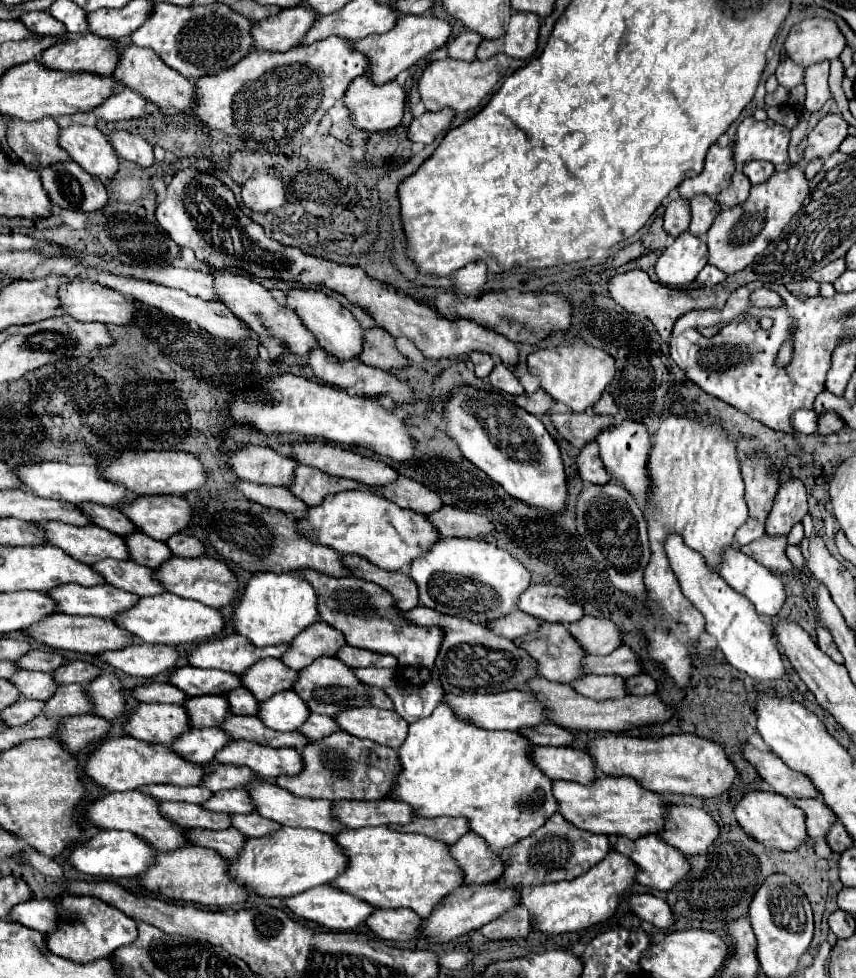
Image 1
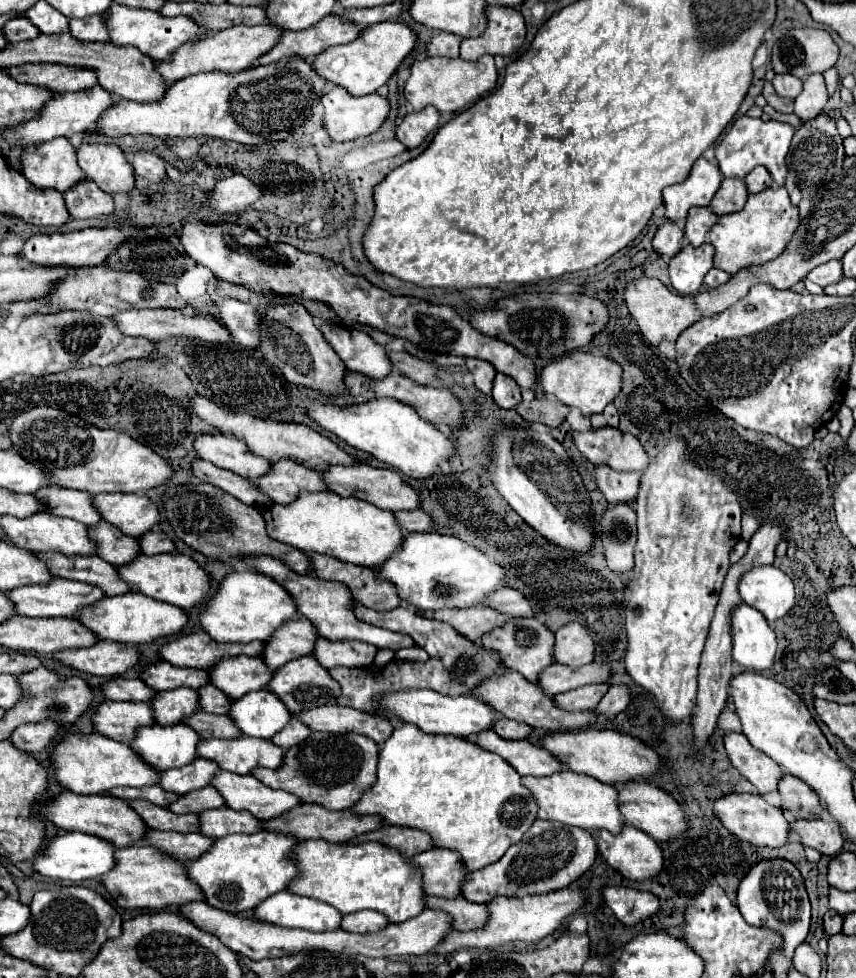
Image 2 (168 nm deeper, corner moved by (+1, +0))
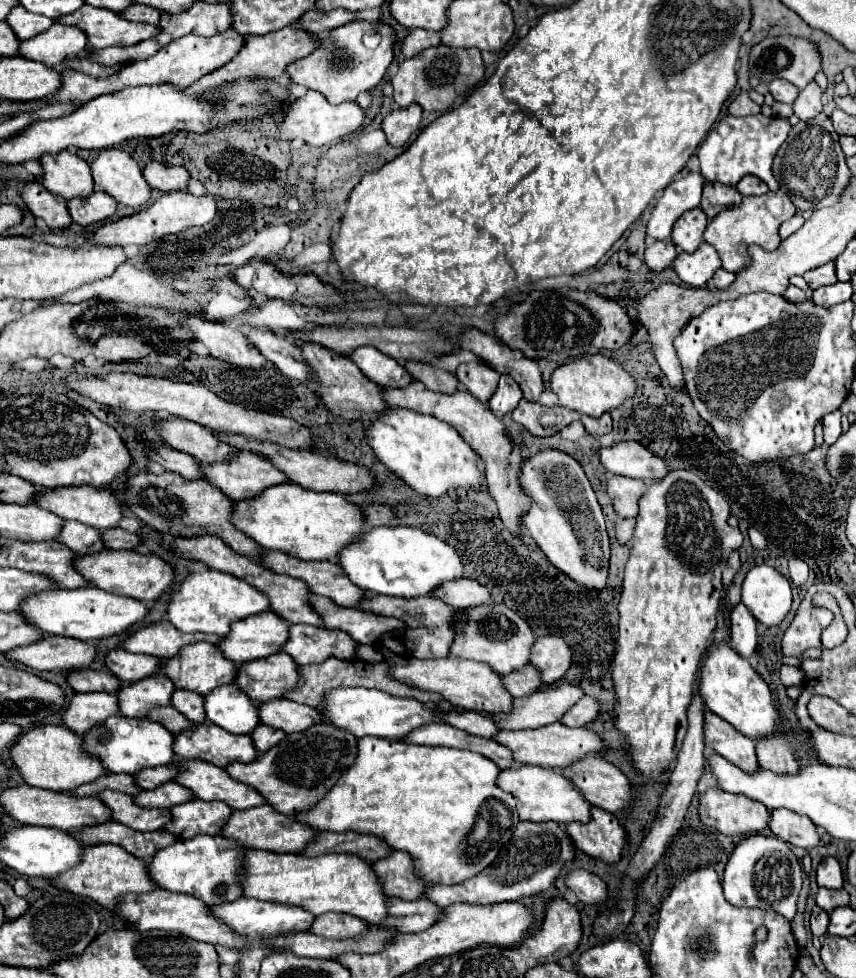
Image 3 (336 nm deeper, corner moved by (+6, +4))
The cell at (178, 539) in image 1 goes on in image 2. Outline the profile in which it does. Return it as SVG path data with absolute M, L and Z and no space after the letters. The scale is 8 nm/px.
M150 531L146 537L140 537L140 549L144 555L158 555L158 553L174 553L174 541L162 531Z

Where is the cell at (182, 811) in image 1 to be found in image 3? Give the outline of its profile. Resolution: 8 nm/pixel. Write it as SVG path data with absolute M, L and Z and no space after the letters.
M103 791L97 795L111 811L111 819L127 825L135 831L157 831L169 821L169 809L143 809L135 807L131 795L117 793L117 791Z

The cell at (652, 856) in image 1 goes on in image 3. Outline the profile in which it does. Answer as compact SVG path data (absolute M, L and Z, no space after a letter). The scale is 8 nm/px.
M591 807L591 819L587 823L567 823L567 835L573 845L589 857L615 863L627 847L627 835L617 819L597 807Z

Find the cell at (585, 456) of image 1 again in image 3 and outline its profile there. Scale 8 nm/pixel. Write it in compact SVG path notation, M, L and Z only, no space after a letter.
M611 477L607 483L607 493L613 499L613 507L619 517L637 517L639 499L645 495L647 485L629 477Z

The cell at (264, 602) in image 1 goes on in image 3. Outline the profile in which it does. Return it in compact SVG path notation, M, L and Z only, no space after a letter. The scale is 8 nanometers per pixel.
M207 569L189 573L173 589L171 601L167 605L167 619L183 633L201 631L225 637L233 621L263 613L265 609L269 609L269 599L263 593L257 593L257 589L245 585L245 581L237 581L237 577L229 577L227 573L217 573L213 569Z

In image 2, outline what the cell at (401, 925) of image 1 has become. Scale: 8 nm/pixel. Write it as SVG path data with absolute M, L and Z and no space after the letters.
M358 911L358 913L350 913L342 919L342 929L350 931L350 933L372 933L378 929L388 927L390 921L386 915L376 913L376 911Z

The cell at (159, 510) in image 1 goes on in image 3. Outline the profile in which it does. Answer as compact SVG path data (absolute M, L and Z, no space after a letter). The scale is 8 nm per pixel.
M81 485L81 487L55 487L55 489L39 489L33 497L33 503L39 505L41 509L47 509L55 515L59 515L61 519L69 521L79 521L83 525L95 527L99 531L117 527L119 519L121 519L121 507L115 501L115 495L111 493L111 489L107 487L89 487L89 485Z

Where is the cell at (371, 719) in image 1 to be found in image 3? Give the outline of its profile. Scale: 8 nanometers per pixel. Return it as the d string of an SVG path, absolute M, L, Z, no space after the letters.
M271 699L257 705L259 723L269 725L273 729L281 729L285 733L297 733L321 721L319 713L313 707L297 705L289 699Z

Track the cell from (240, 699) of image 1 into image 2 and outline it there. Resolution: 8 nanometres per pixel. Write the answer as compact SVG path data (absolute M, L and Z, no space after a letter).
M212 683L198 689L198 693L200 693L200 701L202 701L202 711L216 713L216 715L230 713L232 699L226 693L222 693L218 687L214 687Z

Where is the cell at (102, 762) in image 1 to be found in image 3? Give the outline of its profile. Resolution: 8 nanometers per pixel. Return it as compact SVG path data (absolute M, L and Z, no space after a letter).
M39 725L27 733L21 733L21 737L9 749L9 755L23 781L39 789L73 791L75 787L89 783L105 773L97 757L87 757L87 753L81 753L81 739L69 733L65 725Z

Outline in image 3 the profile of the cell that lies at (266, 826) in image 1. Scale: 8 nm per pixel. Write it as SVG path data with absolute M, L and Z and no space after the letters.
M191 799L187 803L171 807L171 821L165 831L177 839L189 839L195 835L215 835L221 825L231 817L231 807L221 801Z

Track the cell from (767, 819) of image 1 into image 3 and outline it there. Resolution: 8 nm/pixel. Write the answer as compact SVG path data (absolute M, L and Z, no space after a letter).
M709 787L699 795L699 819L725 835L745 837L769 825L769 811L745 795Z

